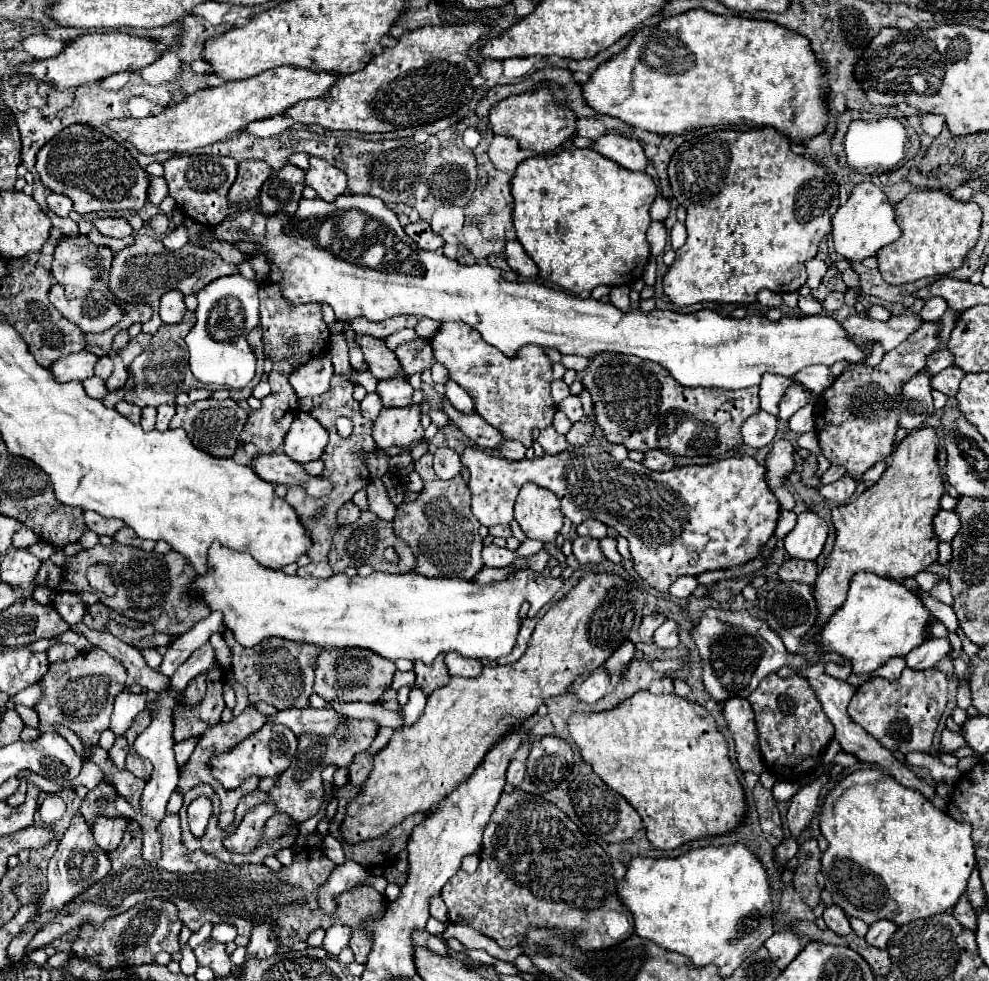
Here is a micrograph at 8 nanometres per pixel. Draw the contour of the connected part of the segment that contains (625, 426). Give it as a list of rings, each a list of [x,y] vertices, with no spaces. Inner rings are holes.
[[[602,353],[590,359],[582,381],[592,393],[596,419],[604,437],[610,443],[622,443],[636,451],[648,451],[654,443],[654,447],[670,455],[724,455],[742,445],[742,421],[760,409],[758,387],[738,391],[690,389],[678,385],[660,365],[618,353]]]

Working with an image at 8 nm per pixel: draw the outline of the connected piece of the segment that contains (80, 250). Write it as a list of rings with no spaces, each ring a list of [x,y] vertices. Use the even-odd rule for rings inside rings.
[[[84,235],[66,237],[56,247],[54,263],[52,263],[52,275],[64,287],[64,291],[70,299],[86,297],[90,291],[110,293],[108,291],[108,271],[110,271],[112,257],[114,257],[114,253],[108,247],[96,247]]]

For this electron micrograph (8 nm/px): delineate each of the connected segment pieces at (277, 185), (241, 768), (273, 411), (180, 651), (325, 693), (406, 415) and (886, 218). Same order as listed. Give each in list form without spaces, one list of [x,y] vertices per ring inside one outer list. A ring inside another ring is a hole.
[[[284,165],[284,169],[272,171],[260,189],[260,211],[274,215],[278,211],[294,213],[298,201],[302,199],[304,171],[294,165]]]
[[[266,723],[260,731],[256,731],[254,735],[250,735],[246,741],[242,741],[240,745],[236,745],[230,753],[222,753],[216,755],[210,765],[212,765],[212,775],[226,787],[226,789],[236,789],[246,777],[256,775],[256,777],[280,777],[298,747],[298,737],[286,729],[284,725],[270,725]]]
[[[276,363],[272,367],[272,371],[268,375],[268,383],[272,387],[272,393],[262,399],[262,409],[254,411],[248,417],[248,421],[244,425],[244,431],[240,433],[240,445],[254,443],[260,453],[276,453],[276,449],[282,445],[282,441],[284,441],[284,437],[290,429],[290,423],[296,415],[296,409],[298,409],[298,397],[294,395],[294,389],[288,383],[288,377],[290,377],[292,371],[294,371],[294,367],[288,365],[288,363]]]
[[[210,613],[206,619],[196,623],[194,629],[180,635],[172,645],[168,645],[168,651],[166,651],[158,671],[166,677],[172,677],[174,671],[192,655],[192,651],[196,651],[198,647],[208,643],[208,637],[212,633],[220,631],[220,627],[222,627],[222,613]]]
[[[342,649],[342,651],[322,651],[316,661],[316,679],[314,691],[326,699],[340,699],[340,701],[366,701],[376,703],[384,695],[384,689],[390,689],[394,677],[394,663],[378,657],[368,649]]]
[[[408,405],[408,407],[402,407],[402,409],[382,409],[378,419],[374,421],[374,429],[372,429],[372,437],[376,441],[376,445],[380,449],[388,449],[392,445],[396,447],[408,447],[412,445],[414,441],[420,441],[424,439],[424,429],[420,425],[420,405]]]
[[[860,183],[852,189],[848,201],[838,207],[832,215],[832,241],[840,257],[848,261],[864,261],[866,257],[876,255],[888,243],[900,239],[900,227],[894,221],[894,209],[888,203],[886,193],[874,183]]]

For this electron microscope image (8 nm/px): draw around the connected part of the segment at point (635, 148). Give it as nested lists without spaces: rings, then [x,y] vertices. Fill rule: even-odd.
[[[612,133],[602,135],[600,139],[594,141],[592,149],[630,171],[644,171],[646,163],[648,163],[642,145],[638,141],[622,137],[622,135],[612,135]]]

